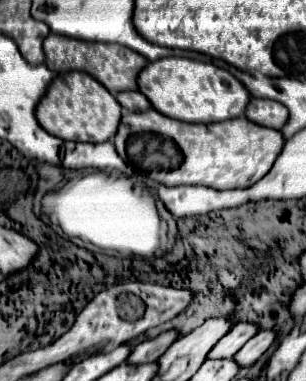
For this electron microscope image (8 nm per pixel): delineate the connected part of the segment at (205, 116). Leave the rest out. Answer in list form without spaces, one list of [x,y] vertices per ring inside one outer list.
[[[161,58],[149,62],[137,78],[139,90],[149,98],[155,110],[185,122],[221,122],[229,118],[243,116],[251,94],[241,86],[241,82],[225,68],[219,68],[211,62],[199,62],[191,58]]]

